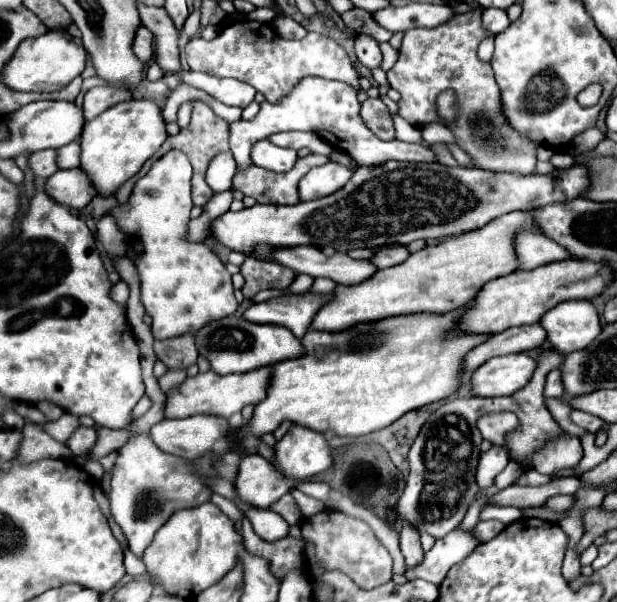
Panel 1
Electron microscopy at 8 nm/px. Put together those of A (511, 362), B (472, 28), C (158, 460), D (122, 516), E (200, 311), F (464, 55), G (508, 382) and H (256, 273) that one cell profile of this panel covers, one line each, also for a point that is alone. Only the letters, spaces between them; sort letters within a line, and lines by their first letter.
A G
B F
C D
E
H

